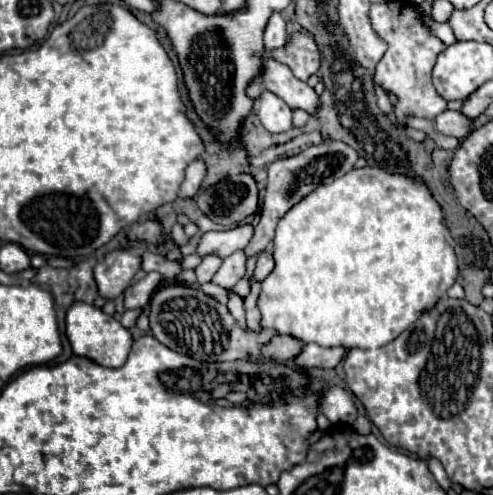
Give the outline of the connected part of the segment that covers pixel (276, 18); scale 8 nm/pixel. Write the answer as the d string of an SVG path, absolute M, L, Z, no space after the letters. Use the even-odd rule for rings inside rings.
M272 13L268 19L268 25L264 29L264 47L266 49L278 49L286 43L288 39L288 31L286 31L286 23L280 17L280 13Z

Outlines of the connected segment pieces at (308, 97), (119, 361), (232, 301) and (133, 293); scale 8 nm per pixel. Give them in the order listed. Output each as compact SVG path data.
M272 57L264 67L264 87L278 95L290 109L302 109L308 115L314 115L320 109L318 93L308 83L296 79L286 65Z
M74 303L66 315L66 335L70 339L72 351L80 357L88 357L102 367L120 367L128 359L132 347L132 333L124 329L116 317L106 315L102 309L86 303Z
M228 289L228 309L236 317L236 321L244 327L246 325L246 319L244 319L244 299L238 293L230 291L230 289Z
M148 273L144 279L132 283L124 291L124 307L126 309L144 309L152 297L152 293L160 285L160 273Z

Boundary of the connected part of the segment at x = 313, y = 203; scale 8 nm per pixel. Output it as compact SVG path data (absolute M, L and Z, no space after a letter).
M364 167L352 169L344 177L320 185L308 197L304 197L298 205L294 205L278 223L274 237L274 271L262 281L262 293L258 297L258 307L262 313L262 325L276 329L280 335L292 335L306 343L318 343L322 347L360 347L360 349L376 349L390 341L394 341L404 329L408 329L424 311L432 309L436 301L456 283L458 277L458 259L454 253L454 239L450 229L444 225L442 209L438 201L428 193L428 185L424 181L412 181L412 177L400 177L400 173L384 173L384 169Z

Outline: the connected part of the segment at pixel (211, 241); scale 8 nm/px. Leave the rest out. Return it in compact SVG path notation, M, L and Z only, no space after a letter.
M238 225L228 231L208 231L202 235L200 245L198 245L198 255L218 255L218 257L228 257L238 249L244 249L254 235L254 225Z

